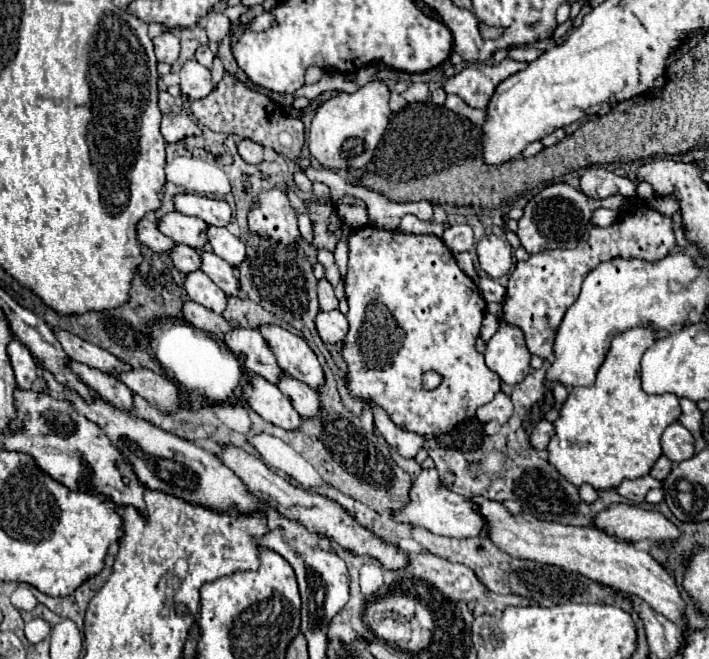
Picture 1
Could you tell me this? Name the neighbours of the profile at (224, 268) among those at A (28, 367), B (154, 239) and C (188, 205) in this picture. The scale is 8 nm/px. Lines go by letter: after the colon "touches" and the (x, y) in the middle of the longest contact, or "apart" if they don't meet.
A: apart
B: apart
C: apart

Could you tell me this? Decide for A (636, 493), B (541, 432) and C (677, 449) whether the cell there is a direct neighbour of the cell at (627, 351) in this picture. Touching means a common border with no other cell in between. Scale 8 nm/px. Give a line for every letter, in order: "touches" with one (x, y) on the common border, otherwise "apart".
A: touches (631, 479)
B: touches (551, 436)
C: touches (661, 436)

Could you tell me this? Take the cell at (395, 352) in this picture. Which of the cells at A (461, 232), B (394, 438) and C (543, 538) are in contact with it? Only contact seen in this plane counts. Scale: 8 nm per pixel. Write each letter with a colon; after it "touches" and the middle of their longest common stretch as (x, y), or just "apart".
A: touches (447, 246)
B: touches (393, 420)
C: apart

